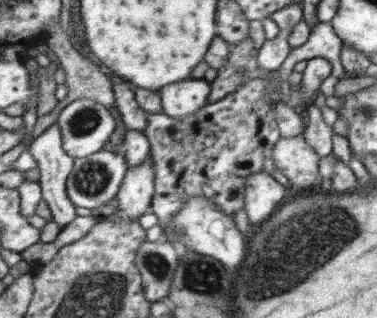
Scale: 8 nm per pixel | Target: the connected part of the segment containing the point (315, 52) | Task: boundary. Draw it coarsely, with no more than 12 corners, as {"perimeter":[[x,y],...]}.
{"perimeter":[[330,21],[310,29],[307,40],[281,62],[280,99],[289,101],[288,76],[296,62],[321,57],[341,76],[341,40]]}

